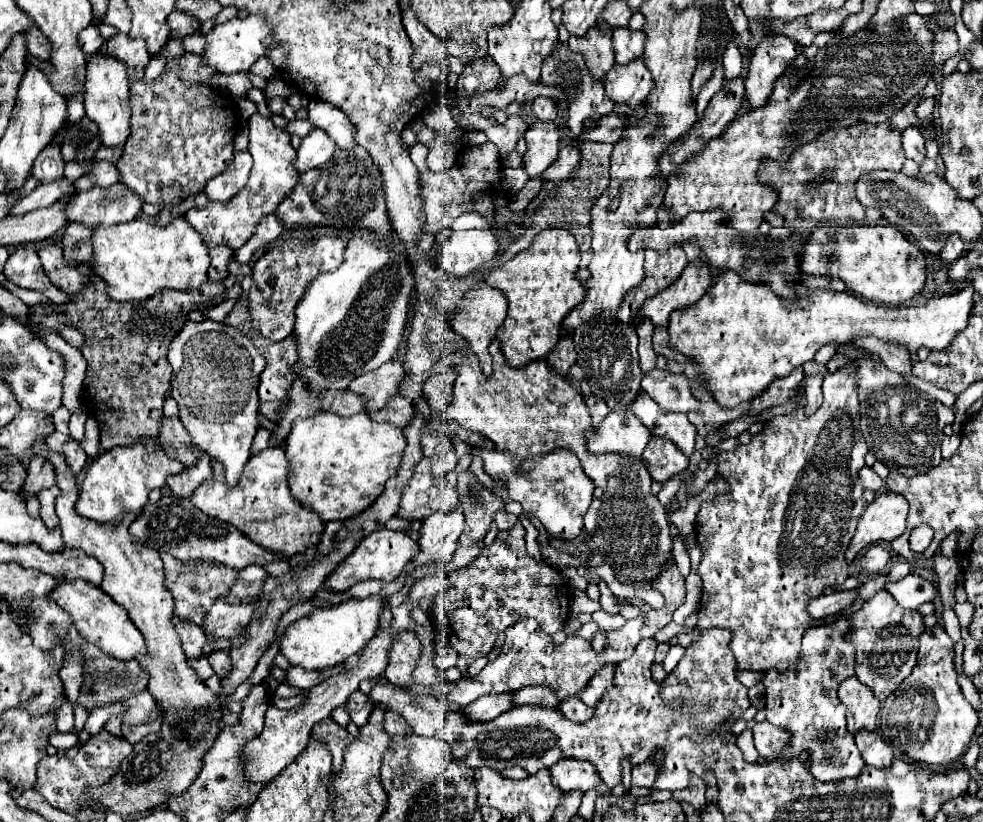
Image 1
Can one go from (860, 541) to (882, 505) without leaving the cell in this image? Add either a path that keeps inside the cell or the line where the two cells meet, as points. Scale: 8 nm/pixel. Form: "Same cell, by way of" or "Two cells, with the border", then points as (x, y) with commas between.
Same cell, by way of (872, 525)

